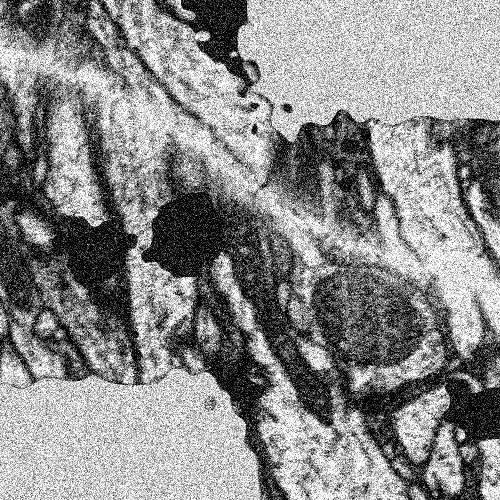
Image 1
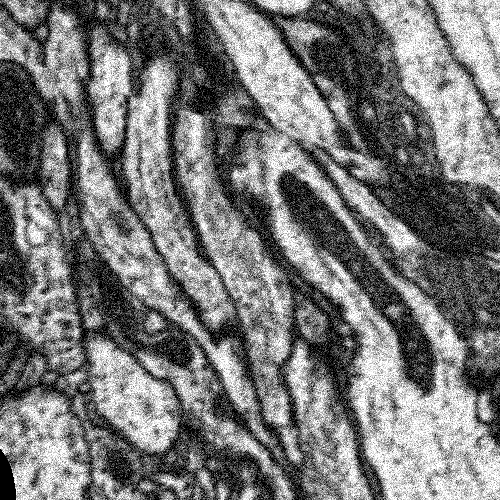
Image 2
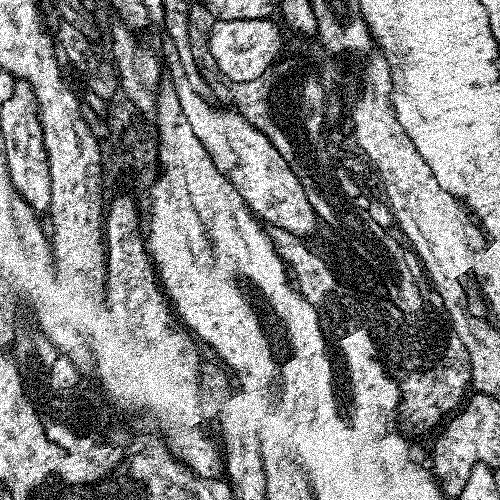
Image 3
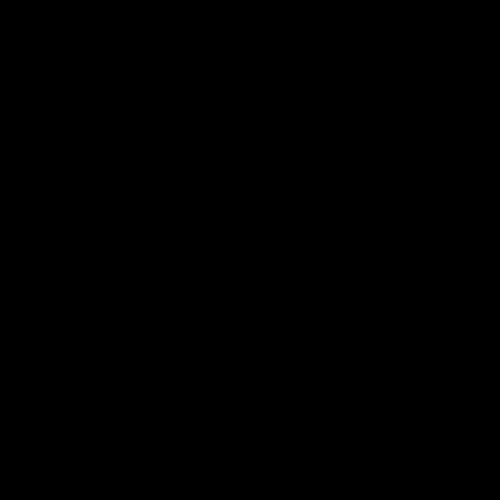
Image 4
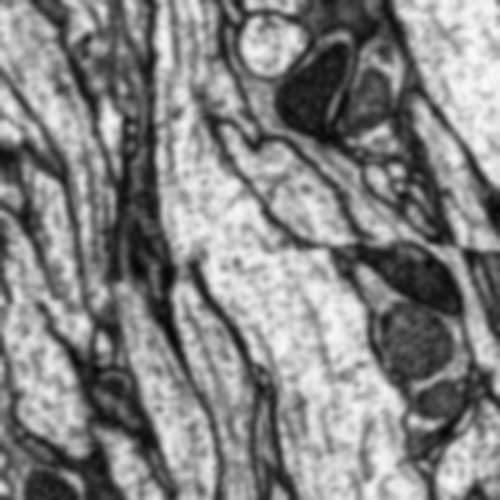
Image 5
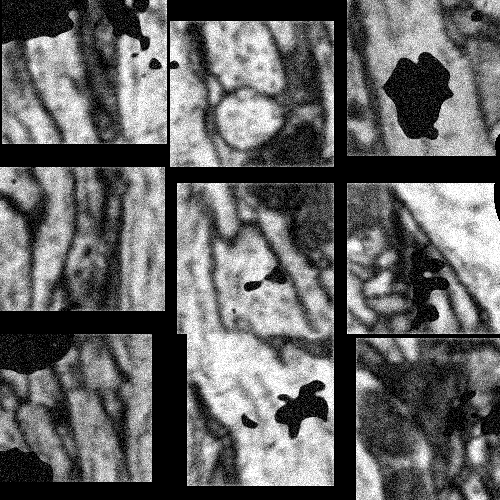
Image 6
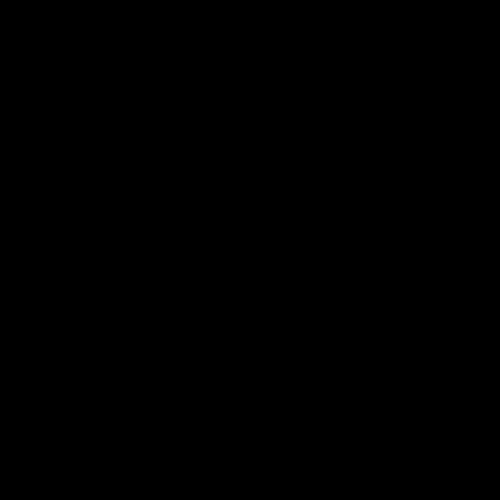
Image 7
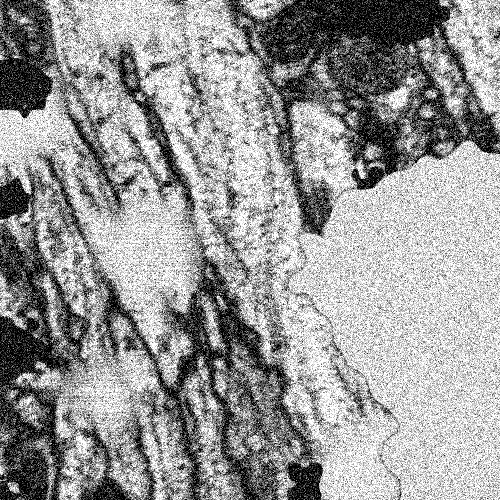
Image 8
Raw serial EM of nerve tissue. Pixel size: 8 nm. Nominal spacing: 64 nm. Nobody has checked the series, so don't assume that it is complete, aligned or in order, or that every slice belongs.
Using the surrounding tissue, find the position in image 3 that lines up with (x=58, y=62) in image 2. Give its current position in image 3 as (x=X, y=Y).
(x=15, y=125)

